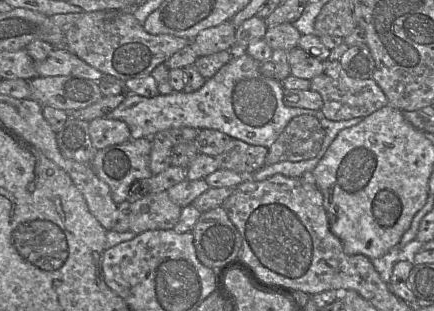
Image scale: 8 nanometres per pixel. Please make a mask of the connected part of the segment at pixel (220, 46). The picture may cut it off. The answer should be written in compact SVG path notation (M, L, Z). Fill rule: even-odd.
M232 21L202 30L193 40L193 48L199 56L207 56L221 51L235 54L235 27Z

